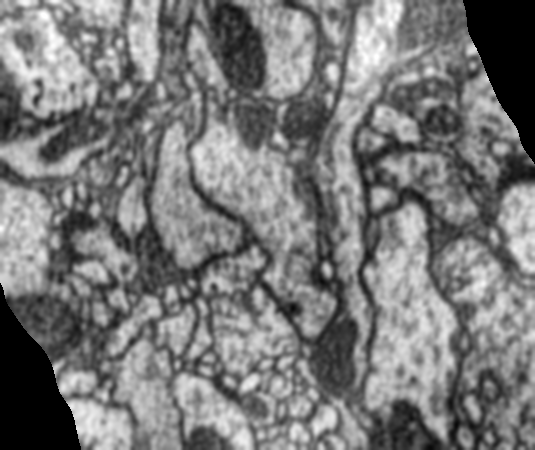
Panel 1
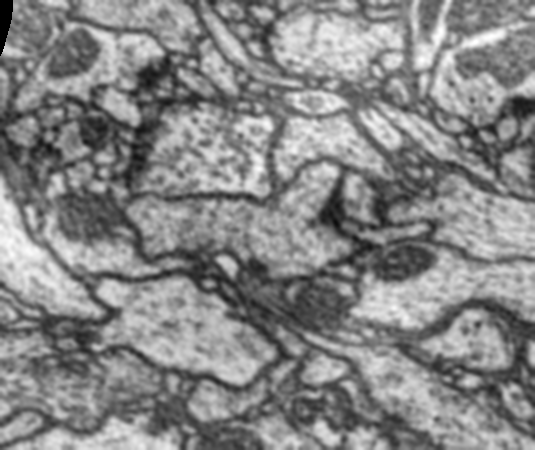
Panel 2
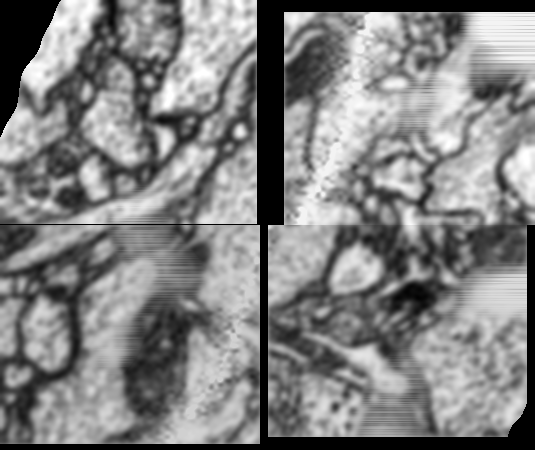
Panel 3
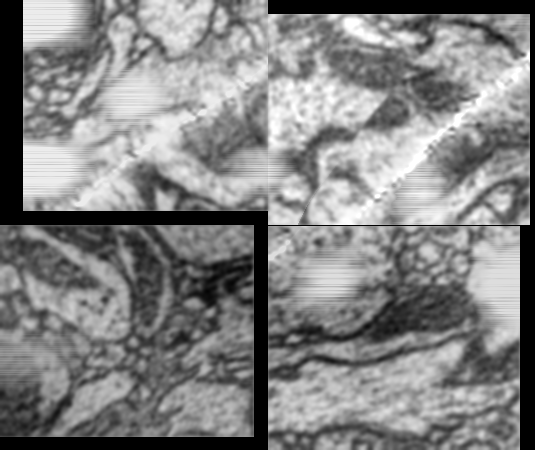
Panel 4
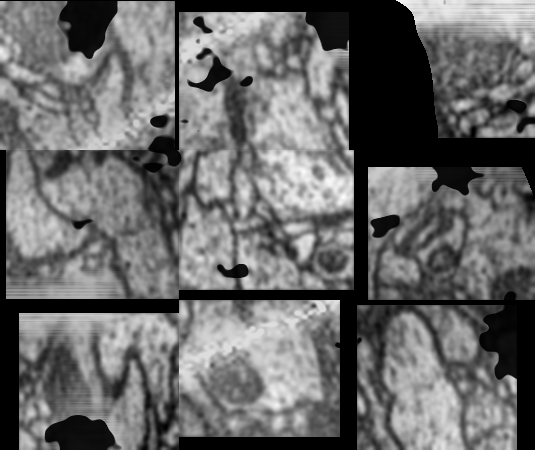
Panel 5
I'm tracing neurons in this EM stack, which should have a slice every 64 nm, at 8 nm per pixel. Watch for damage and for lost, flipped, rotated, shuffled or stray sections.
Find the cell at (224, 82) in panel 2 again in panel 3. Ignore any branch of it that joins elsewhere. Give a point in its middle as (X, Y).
(403, 176)

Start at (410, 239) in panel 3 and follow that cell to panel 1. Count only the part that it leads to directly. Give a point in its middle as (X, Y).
(116, 295)

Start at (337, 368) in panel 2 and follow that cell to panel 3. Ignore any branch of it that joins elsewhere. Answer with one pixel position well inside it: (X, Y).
(94, 178)

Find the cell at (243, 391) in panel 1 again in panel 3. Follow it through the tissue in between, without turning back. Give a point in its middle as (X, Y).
(392, 83)

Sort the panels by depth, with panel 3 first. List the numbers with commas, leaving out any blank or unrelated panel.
3, 1, 4, 5, 2

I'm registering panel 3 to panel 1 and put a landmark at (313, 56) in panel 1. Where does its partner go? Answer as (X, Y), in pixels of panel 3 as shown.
(101, 273)

